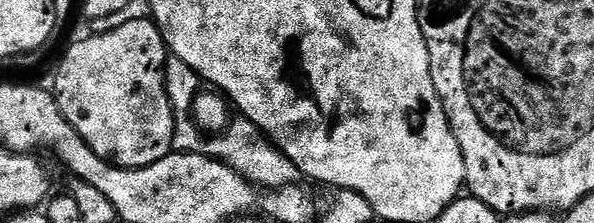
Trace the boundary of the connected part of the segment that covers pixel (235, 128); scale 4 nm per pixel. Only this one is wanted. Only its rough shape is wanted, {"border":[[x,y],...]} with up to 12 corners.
{"border":[[165,72],[172,148],[205,153],[264,191],[297,180],[295,163],[237,116],[212,136],[192,120],[200,76]]}

